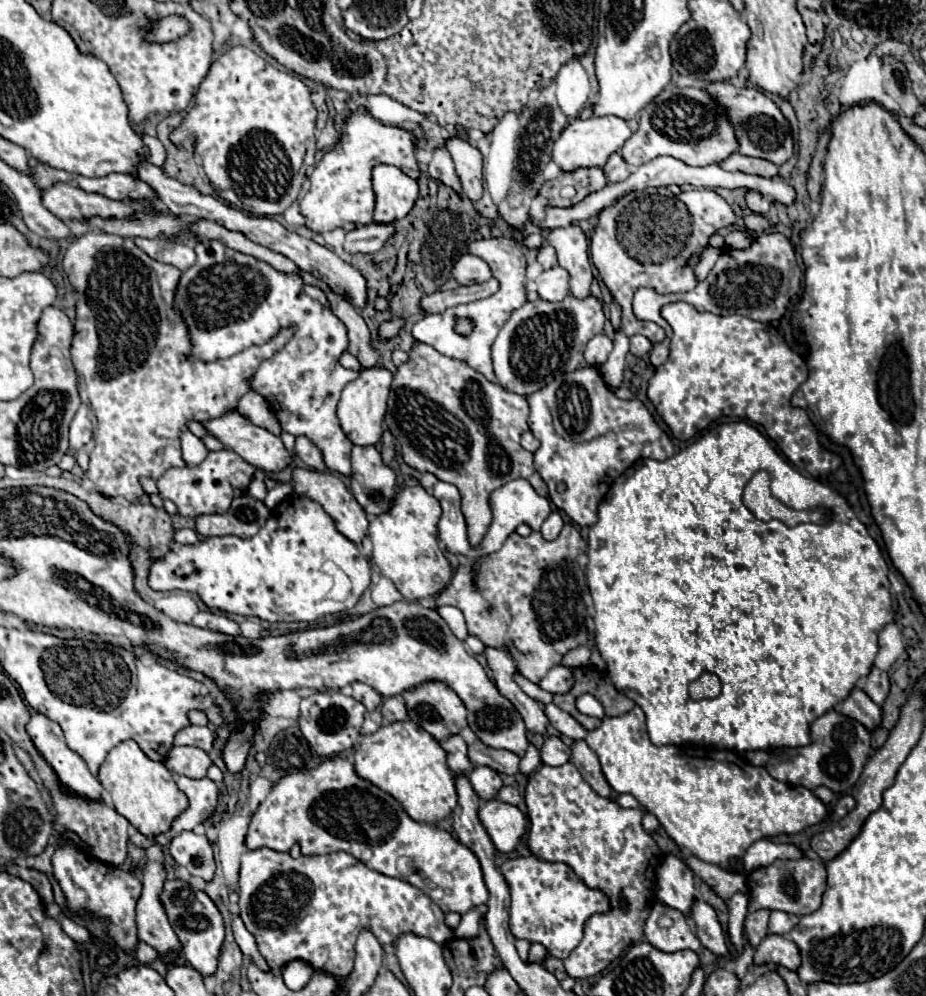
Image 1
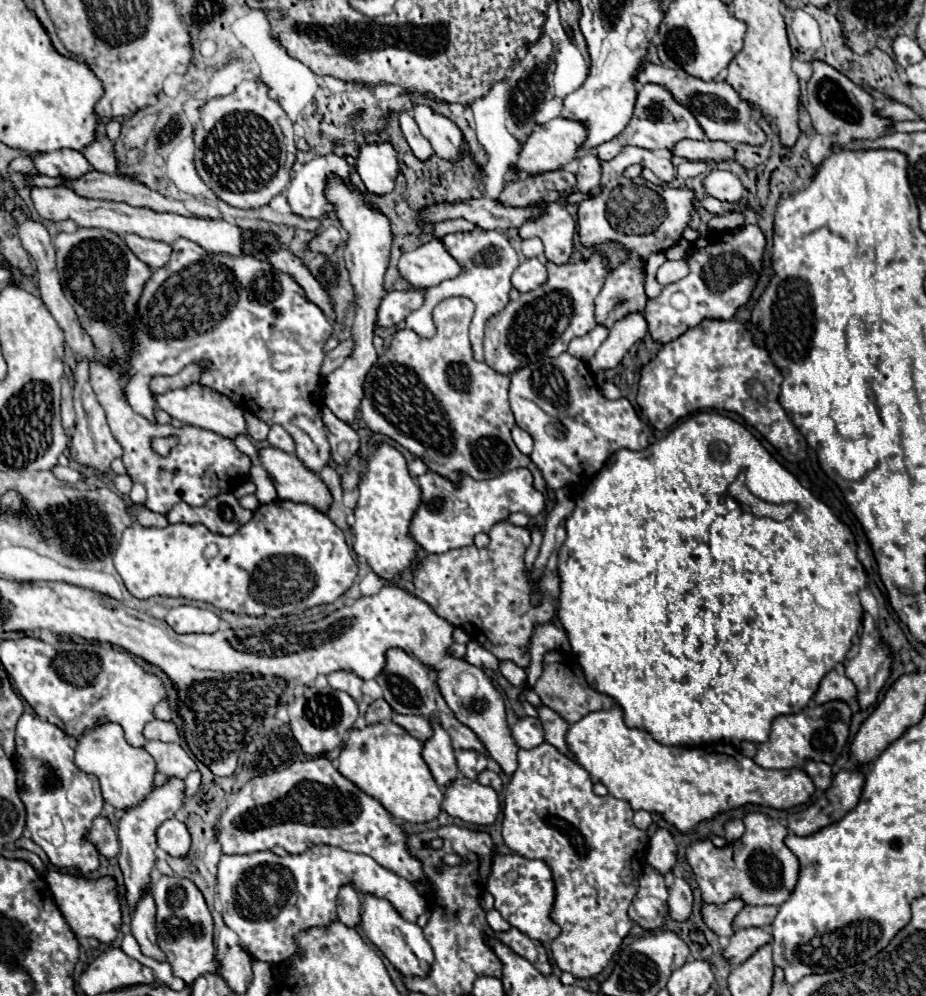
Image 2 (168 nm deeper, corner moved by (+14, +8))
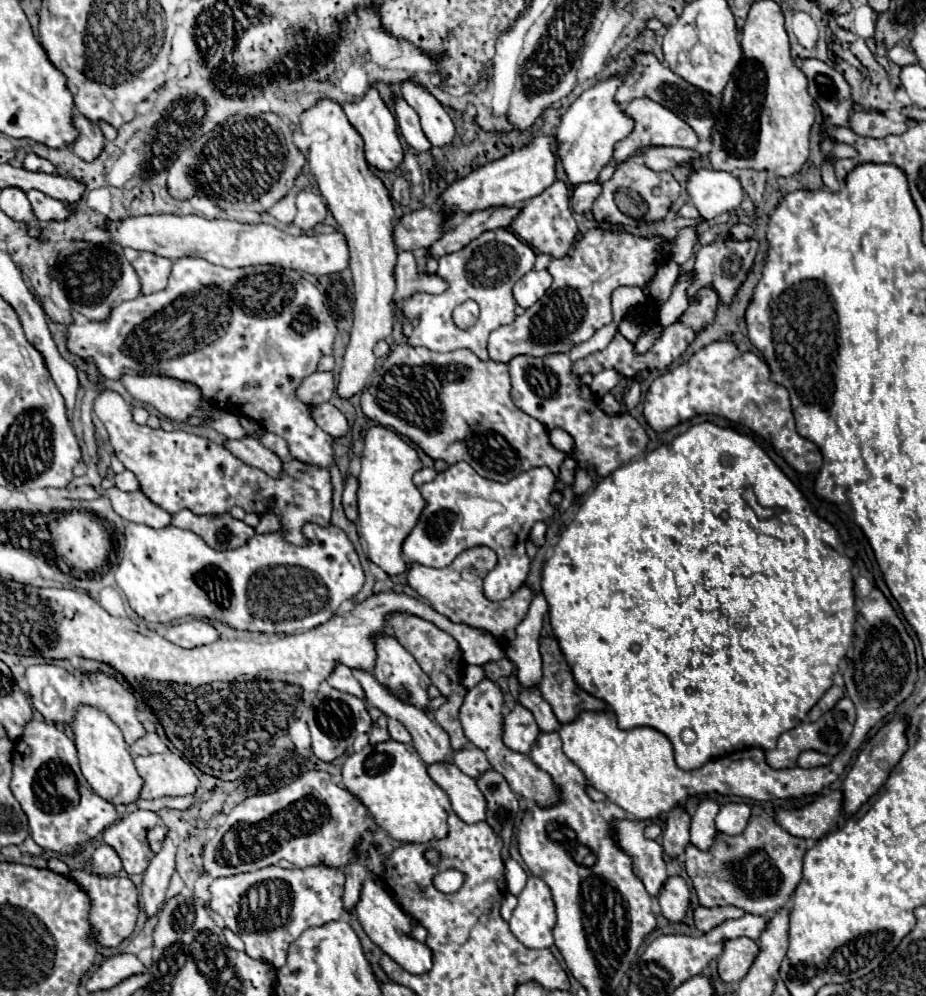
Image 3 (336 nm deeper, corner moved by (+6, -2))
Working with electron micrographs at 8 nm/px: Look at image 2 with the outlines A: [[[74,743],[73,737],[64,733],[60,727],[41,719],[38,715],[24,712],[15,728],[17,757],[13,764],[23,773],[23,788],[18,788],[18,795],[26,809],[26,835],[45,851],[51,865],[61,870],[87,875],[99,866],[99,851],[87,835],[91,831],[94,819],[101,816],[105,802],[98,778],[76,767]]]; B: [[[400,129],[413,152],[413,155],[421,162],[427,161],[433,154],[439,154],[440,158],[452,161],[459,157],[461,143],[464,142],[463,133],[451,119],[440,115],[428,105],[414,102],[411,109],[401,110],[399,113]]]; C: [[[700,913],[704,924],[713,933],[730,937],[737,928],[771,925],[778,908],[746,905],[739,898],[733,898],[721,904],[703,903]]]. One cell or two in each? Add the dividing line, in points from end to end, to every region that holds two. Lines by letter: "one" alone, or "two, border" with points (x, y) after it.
A: one
B: two, border (409, 110), (408, 112), (419, 132), (432, 147), (433, 153)
C: two, border (744, 903), (732, 920), (731, 924), (734, 929)

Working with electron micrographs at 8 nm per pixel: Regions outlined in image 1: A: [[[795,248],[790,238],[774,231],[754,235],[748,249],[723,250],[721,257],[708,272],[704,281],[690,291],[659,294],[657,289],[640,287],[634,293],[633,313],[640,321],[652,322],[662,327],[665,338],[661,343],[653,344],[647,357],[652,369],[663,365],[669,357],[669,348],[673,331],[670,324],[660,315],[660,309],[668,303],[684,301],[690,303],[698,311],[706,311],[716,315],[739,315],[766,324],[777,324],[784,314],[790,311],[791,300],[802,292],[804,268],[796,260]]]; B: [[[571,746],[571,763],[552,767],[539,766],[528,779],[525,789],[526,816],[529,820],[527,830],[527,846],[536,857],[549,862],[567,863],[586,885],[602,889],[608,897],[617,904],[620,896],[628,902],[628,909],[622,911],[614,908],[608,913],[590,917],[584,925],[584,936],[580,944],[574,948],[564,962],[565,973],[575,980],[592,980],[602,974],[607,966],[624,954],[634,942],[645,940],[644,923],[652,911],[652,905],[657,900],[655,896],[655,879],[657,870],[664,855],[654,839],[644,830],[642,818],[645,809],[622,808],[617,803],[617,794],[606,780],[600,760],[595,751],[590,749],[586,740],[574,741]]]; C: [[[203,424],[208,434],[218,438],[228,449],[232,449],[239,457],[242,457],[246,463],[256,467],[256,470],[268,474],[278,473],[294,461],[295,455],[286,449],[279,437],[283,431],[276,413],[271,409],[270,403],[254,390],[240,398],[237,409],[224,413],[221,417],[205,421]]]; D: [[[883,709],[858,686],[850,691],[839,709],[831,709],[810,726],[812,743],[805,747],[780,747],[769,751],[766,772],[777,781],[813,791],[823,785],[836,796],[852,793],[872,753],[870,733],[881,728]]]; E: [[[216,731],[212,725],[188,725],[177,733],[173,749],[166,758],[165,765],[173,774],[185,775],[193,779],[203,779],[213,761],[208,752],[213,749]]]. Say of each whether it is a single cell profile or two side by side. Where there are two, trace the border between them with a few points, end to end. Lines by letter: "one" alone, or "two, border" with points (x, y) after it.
A: one
B: two, border (571, 761), (583, 779), (599, 796), (604, 796), (616, 802)
C: two, border (234, 410), (237, 410), (252, 423), (278, 436)
D: two, border (839, 708), (844, 714), (858, 720), (870, 732)
E: two, border (174, 746), (193, 745), (207, 752)

